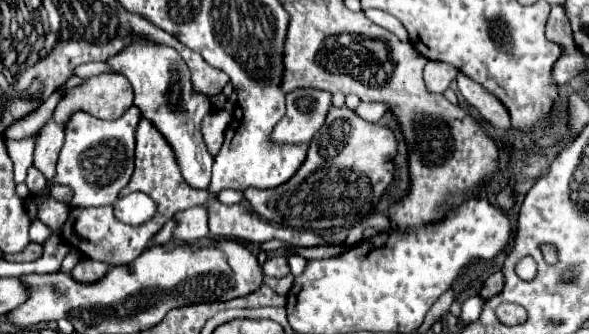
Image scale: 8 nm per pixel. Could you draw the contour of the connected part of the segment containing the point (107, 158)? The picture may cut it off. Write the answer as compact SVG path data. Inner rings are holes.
M131 106L117 120L101 120L83 110L71 114L69 122L65 124L65 144L59 154L57 174L49 180L49 186L69 186L73 190L71 208L113 204L133 174L135 126L139 120L141 112L135 106Z

